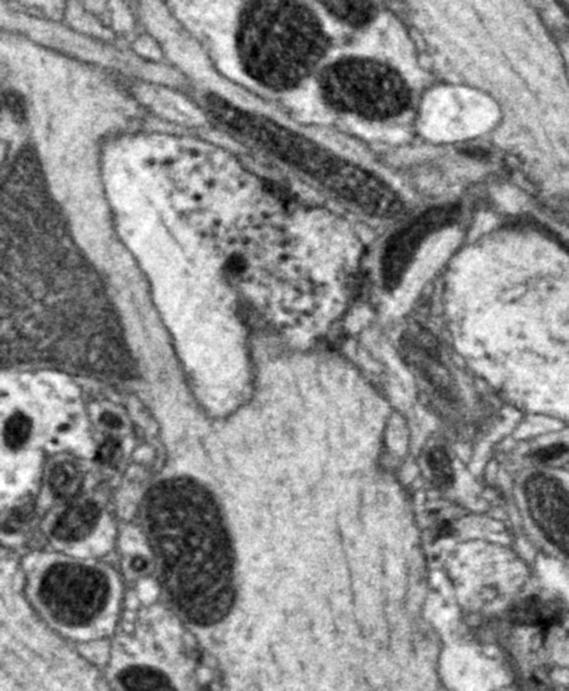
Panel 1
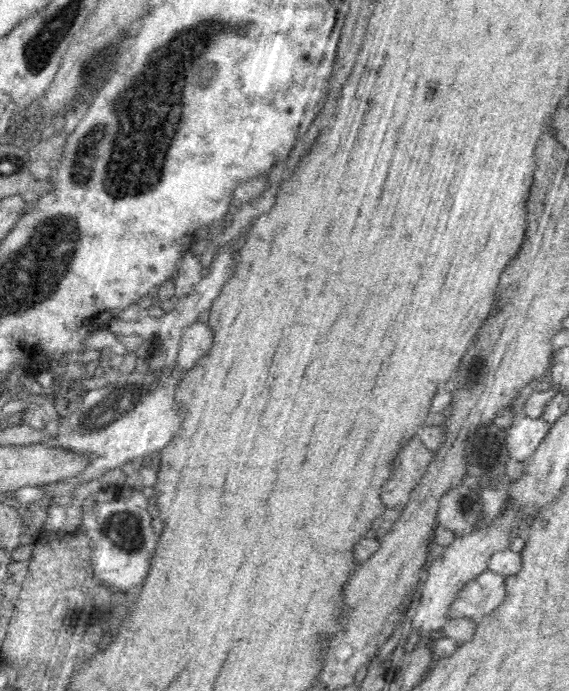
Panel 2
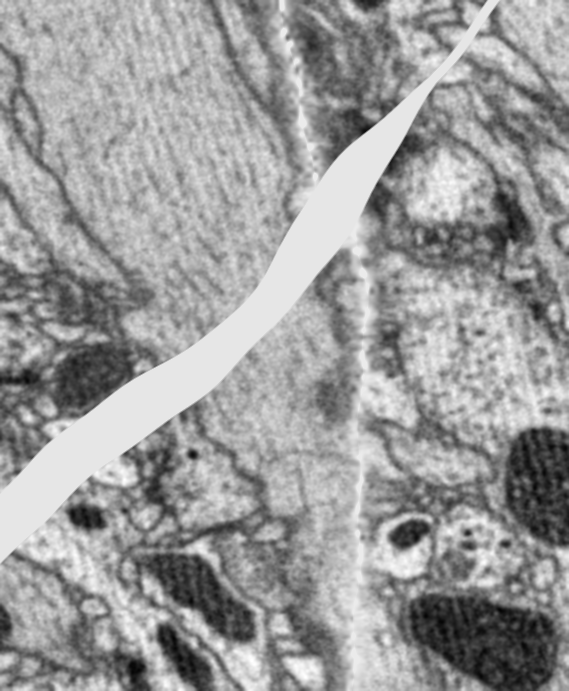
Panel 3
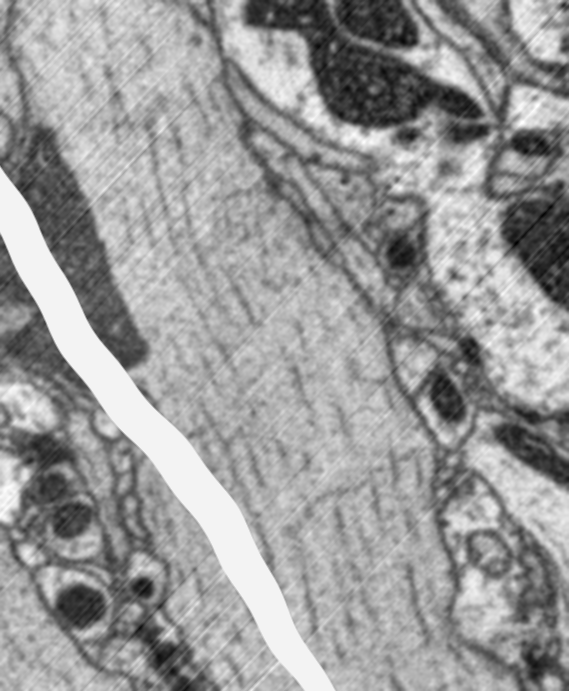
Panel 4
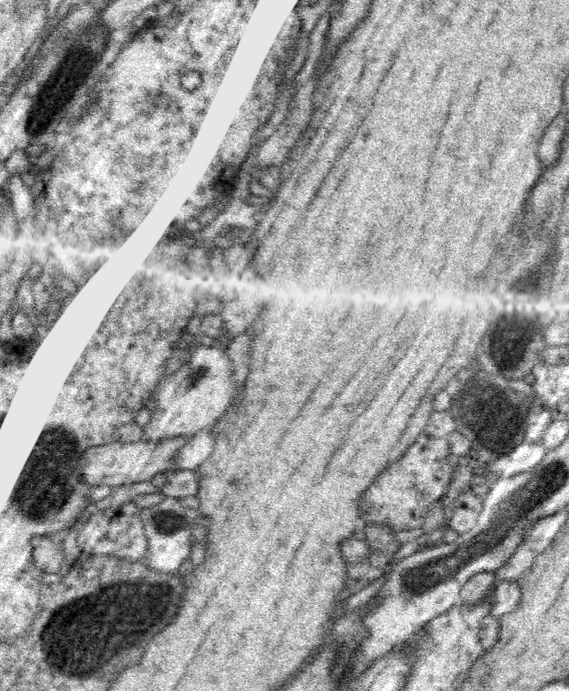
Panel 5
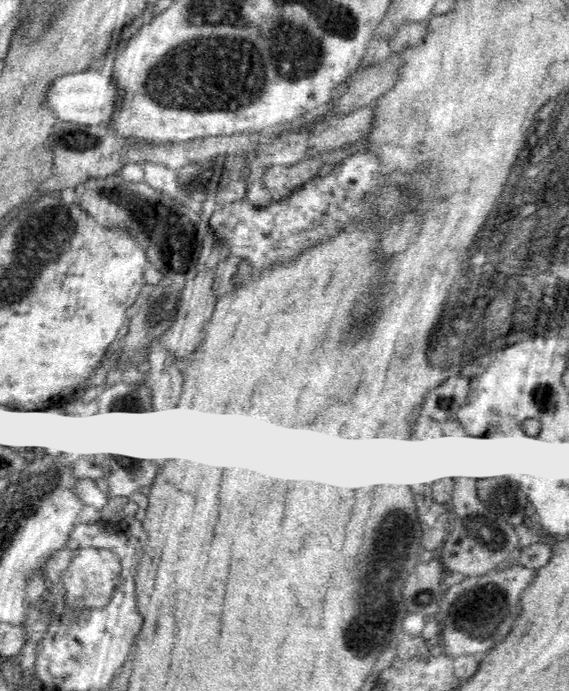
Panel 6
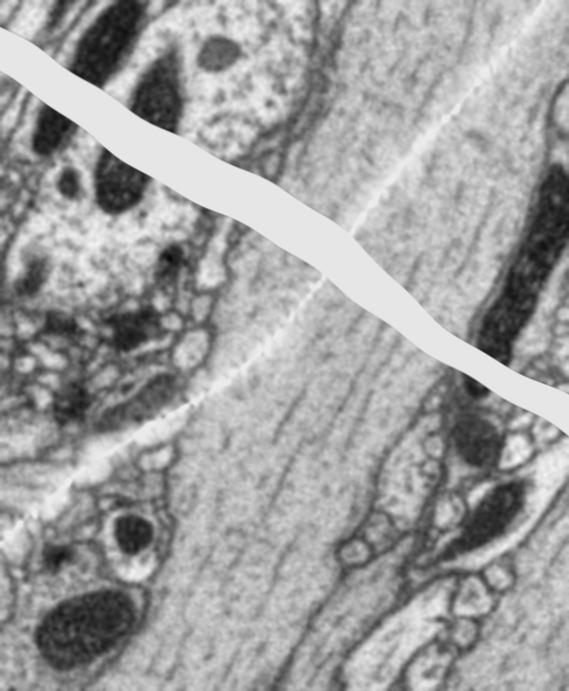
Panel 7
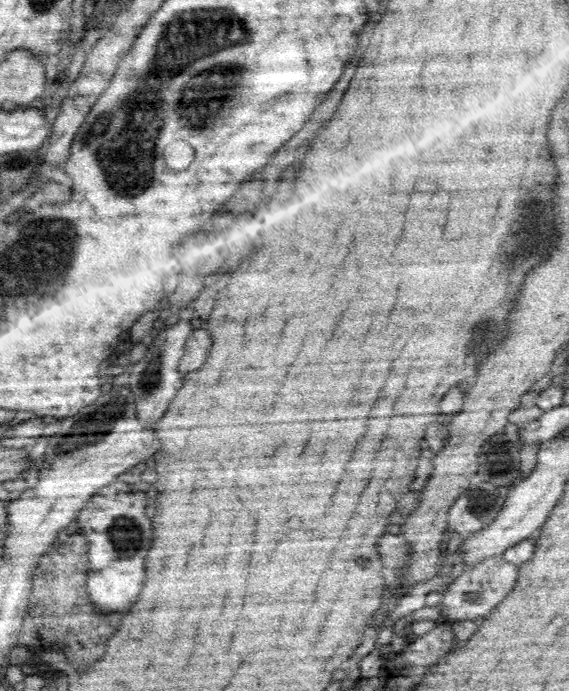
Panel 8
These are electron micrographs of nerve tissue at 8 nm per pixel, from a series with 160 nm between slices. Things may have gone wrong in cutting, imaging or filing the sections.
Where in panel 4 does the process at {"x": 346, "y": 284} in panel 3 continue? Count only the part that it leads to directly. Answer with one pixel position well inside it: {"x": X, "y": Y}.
{"x": 413, "y": 360}

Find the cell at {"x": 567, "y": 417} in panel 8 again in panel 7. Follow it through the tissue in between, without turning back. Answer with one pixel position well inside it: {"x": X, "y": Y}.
{"x": 517, "y": 449}

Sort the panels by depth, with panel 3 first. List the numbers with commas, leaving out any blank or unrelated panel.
3, 5, 7, 2, 8, 4, 6, 1

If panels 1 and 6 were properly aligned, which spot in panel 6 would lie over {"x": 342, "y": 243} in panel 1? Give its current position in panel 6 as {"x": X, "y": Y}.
{"x": 226, "y": 225}

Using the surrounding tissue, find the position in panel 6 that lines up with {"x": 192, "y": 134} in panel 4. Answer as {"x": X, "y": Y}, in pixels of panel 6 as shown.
{"x": 393, "y": 141}

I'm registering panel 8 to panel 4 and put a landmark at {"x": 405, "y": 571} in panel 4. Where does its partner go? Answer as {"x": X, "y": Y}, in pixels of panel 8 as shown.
{"x": 181, "y": 574}

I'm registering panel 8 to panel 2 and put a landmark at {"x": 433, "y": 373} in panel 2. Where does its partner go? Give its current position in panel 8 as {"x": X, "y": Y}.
{"x": 440, "y": 369}

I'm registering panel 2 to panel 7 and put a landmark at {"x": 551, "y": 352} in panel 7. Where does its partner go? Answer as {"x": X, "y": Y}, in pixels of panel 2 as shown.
{"x": 539, "y": 366}

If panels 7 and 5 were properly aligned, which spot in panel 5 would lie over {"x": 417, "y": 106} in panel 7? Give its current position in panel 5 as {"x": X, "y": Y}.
{"x": 429, "y": 123}

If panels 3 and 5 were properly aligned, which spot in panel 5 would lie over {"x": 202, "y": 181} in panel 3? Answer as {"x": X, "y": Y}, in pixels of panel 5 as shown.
{"x": 374, "y": 210}

